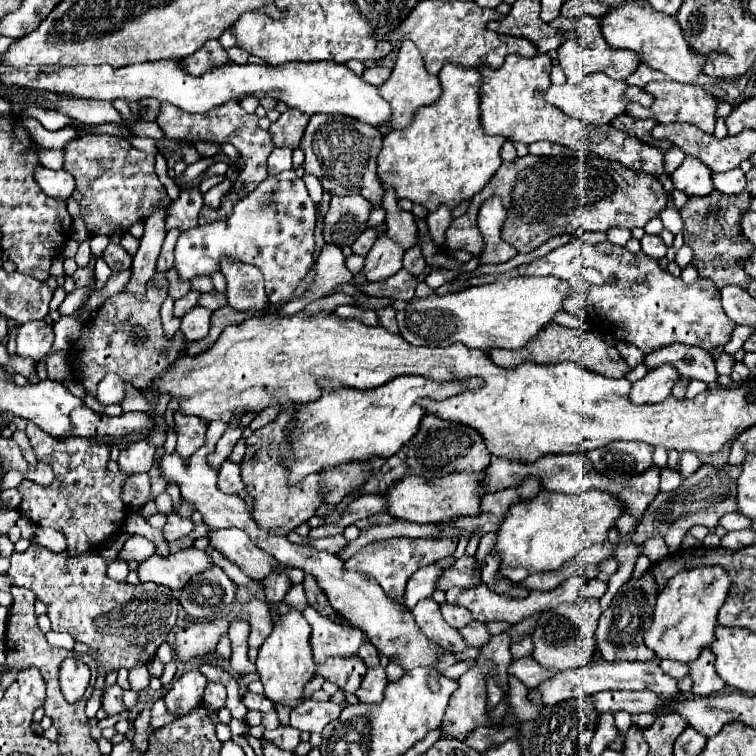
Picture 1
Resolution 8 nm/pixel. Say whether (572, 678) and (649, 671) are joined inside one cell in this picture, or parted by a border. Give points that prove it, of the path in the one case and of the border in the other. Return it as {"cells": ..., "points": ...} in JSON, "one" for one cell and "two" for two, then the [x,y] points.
{"cells":"one","points":[[610,672]]}

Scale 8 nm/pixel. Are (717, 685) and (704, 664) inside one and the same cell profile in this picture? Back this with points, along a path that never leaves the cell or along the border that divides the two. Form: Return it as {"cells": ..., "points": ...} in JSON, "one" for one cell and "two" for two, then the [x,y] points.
{"cells":"one","points":[[705,669]]}

